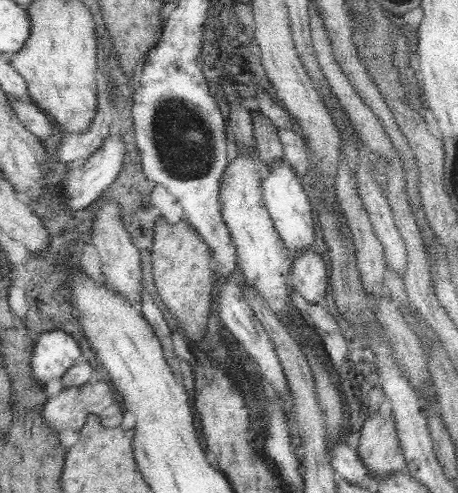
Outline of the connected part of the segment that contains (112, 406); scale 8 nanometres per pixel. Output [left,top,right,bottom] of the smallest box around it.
[41,380,124,433]

